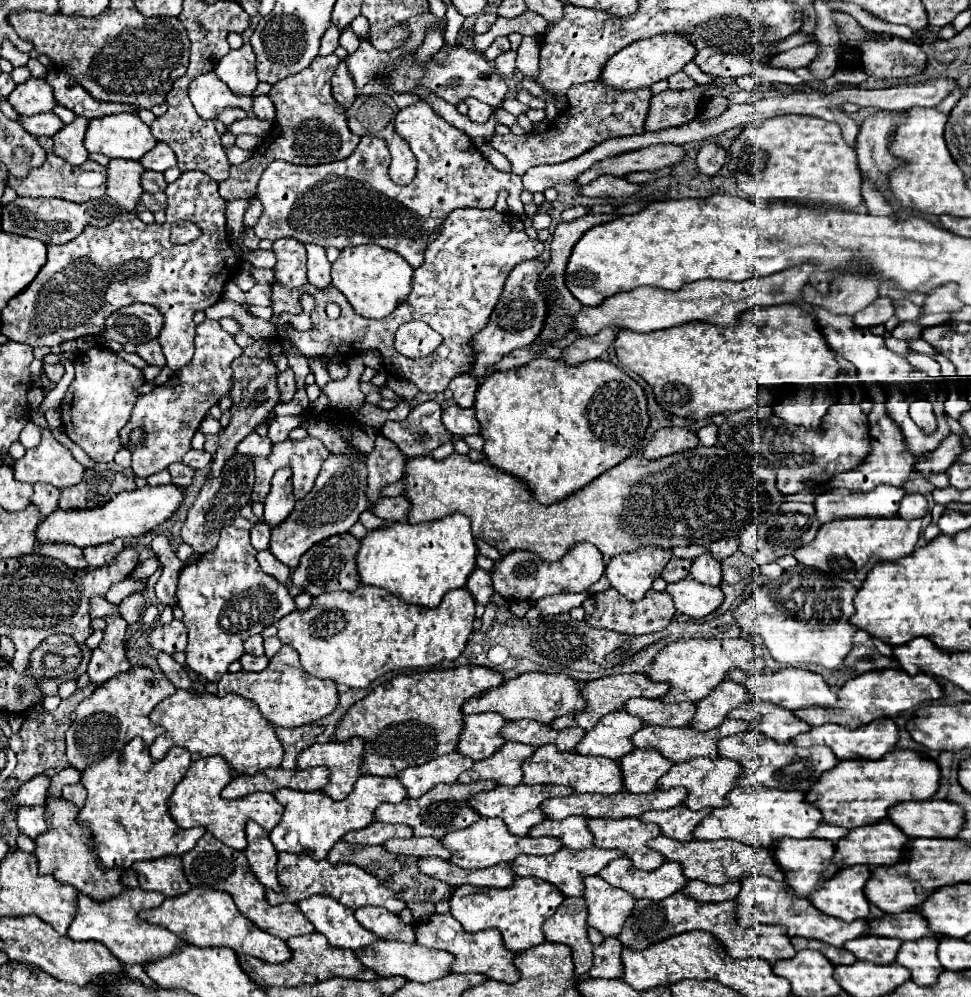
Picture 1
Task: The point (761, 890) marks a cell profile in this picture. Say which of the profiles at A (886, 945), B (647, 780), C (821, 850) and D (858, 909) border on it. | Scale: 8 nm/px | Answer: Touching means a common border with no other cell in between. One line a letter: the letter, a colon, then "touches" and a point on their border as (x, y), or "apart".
A: touches (852, 939)
B: apart
C: touches (792, 893)
D: touches (832, 915)

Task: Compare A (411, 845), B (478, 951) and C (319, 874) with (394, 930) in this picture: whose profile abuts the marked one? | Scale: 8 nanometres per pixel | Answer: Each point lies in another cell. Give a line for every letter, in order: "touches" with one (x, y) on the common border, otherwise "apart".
A: apart
B: touches (414, 933)
C: touches (378, 906)

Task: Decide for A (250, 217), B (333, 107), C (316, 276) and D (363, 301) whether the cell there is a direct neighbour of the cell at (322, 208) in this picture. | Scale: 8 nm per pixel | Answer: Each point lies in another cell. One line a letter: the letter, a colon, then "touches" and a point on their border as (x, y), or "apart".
A: touches (261, 210)
B: touches (304, 165)
C: touches (316, 244)
D: touches (383, 247)

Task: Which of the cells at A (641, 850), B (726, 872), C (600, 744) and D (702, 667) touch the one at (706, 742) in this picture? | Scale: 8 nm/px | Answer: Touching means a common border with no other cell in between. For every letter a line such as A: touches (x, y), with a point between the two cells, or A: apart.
A: apart
B: apart
C: touches (633, 734)
D: apart

